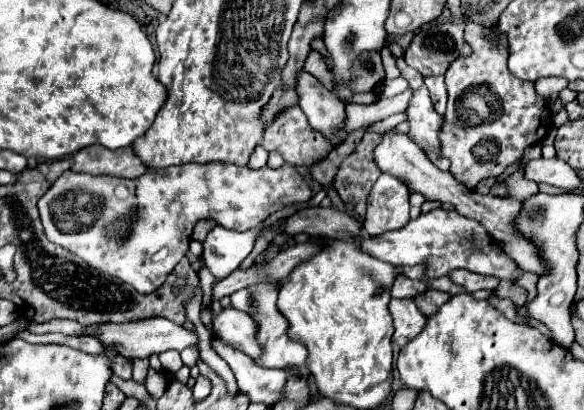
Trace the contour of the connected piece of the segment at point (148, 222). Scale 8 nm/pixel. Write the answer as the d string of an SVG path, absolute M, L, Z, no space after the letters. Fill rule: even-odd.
M188 163L172 169L148 171L138 179L120 179L106 175L94 177L88 173L68 171L44 193L44 197L38 201L38 209L46 229L46 237L52 243L62 245L64 249L82 257L92 267L132 285L138 293L154 293L172 273L174 265L186 255L192 227L200 219L214 219L226 229L246 231L264 223L278 209L306 203L310 197L312 191L308 183L296 171L296 167L288 163L278 169L250 169L228 163Z

